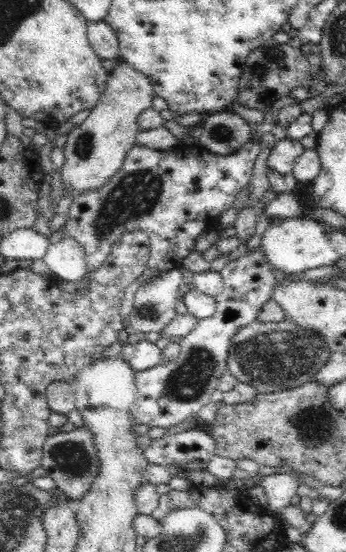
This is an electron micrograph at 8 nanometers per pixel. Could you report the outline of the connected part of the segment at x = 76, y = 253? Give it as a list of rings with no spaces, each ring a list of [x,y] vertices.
[[[72,236],[50,244],[42,259],[52,276],[63,282],[78,281],[88,275],[85,252]]]

